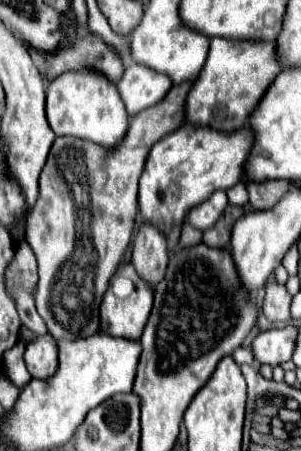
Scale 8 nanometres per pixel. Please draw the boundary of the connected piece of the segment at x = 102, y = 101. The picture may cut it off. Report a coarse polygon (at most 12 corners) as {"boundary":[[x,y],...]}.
{"boundary":[[90,66],[46,90],[56,136],[112,148],[128,128],[116,84]]}

